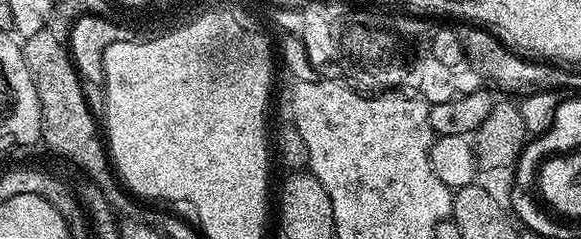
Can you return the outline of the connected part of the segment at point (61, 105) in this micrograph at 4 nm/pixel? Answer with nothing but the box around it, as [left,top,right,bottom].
[22,27,134,210]

